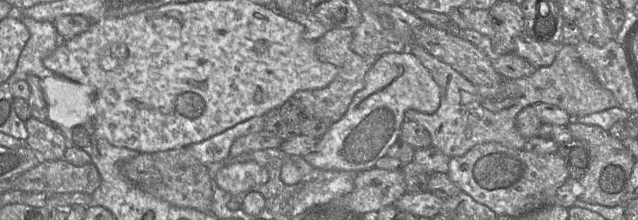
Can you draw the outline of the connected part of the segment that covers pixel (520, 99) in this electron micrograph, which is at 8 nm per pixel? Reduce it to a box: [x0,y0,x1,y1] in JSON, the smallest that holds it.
[405,42,618,158]

